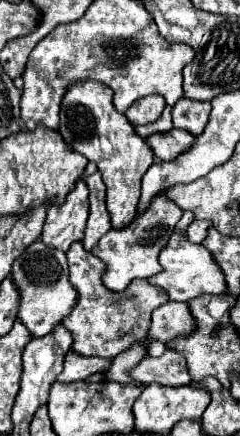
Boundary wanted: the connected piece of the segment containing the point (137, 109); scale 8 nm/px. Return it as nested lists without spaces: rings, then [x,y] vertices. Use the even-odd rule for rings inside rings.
[[[143,96],[125,112],[125,116],[131,124],[151,124],[161,118],[163,108],[165,100],[161,96]]]

